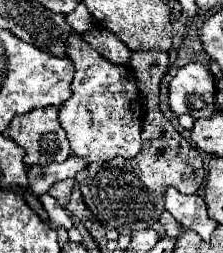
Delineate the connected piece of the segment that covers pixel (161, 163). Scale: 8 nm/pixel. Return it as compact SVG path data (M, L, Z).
M132 51L132 67L146 107L142 119L142 149L132 159L116 157L98 163L94 169L88 167L88 173L78 173L76 181L80 185L86 207L106 229L138 231L152 227L162 231L160 215L164 211L166 185L184 185L186 193L196 193L198 183L200 187L204 183L206 171L198 149L192 147L160 111L160 79L168 73L168 55L162 51Z

